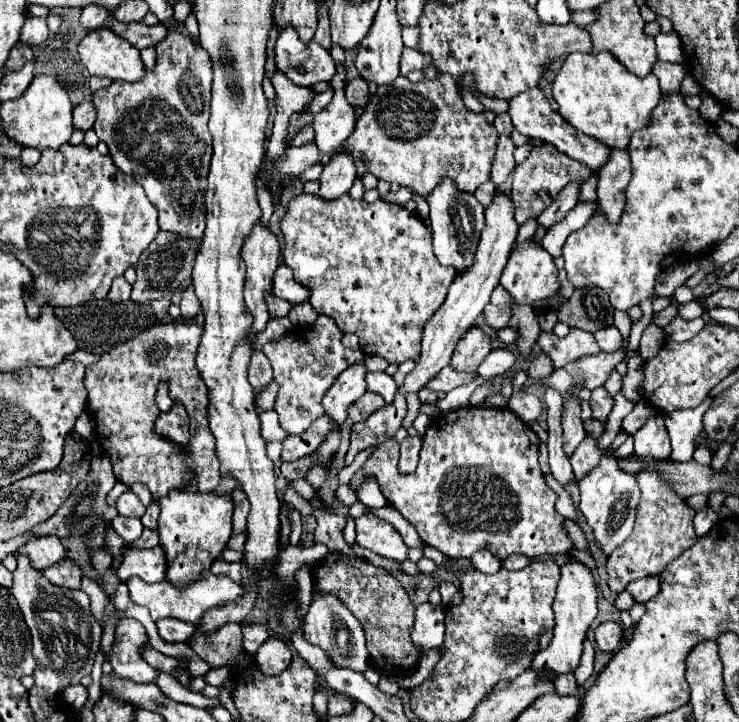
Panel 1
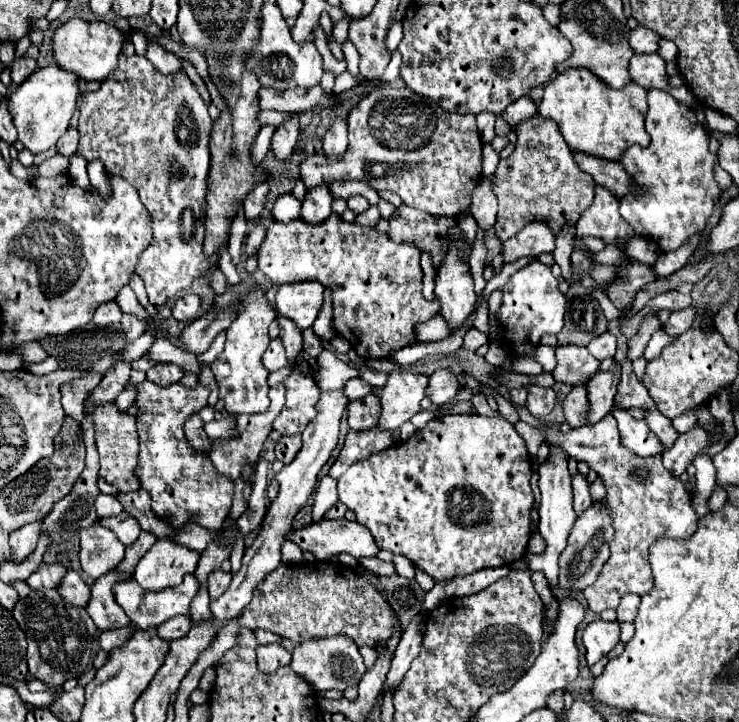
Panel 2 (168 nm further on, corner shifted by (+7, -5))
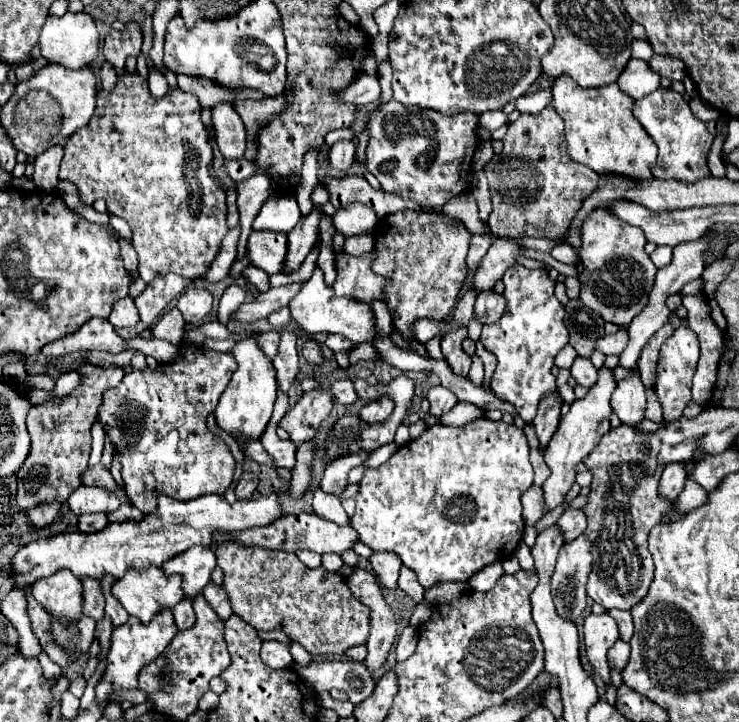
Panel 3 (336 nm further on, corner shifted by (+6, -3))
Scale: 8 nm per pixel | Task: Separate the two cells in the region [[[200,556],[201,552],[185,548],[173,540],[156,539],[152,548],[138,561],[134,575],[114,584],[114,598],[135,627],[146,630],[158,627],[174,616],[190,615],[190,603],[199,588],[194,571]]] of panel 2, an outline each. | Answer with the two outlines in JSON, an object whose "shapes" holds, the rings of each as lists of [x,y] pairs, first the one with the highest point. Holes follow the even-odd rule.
{"shapes":[[[[169,539],[156,543],[136,565],[134,580],[146,590],[159,591],[179,586],[184,575],[194,574],[201,552],[190,550]]],[[[194,574],[184,575],[183,582],[179,586],[163,588],[159,591],[146,590],[134,580],[134,577],[130,577],[114,584],[113,593],[119,608],[122,608],[126,616],[130,618],[131,623],[137,628],[146,630],[150,627],[158,627],[174,616],[189,616],[190,603],[198,593],[198,588],[199,583]]]]}

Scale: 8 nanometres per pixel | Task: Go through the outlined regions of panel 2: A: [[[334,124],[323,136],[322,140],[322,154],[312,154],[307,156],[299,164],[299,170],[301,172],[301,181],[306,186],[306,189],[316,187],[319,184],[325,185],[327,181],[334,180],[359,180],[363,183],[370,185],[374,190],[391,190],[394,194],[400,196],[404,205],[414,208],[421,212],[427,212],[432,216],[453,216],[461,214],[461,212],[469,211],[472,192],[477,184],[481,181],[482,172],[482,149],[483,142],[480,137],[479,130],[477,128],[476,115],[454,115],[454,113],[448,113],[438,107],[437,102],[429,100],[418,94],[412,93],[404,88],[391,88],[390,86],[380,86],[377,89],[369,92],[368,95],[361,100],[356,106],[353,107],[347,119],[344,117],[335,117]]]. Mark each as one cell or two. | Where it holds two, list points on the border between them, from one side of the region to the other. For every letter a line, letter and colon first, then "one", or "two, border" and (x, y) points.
A: two, border (347, 119), (346, 137), (348, 146), (344, 153), (331, 157), (322, 154)

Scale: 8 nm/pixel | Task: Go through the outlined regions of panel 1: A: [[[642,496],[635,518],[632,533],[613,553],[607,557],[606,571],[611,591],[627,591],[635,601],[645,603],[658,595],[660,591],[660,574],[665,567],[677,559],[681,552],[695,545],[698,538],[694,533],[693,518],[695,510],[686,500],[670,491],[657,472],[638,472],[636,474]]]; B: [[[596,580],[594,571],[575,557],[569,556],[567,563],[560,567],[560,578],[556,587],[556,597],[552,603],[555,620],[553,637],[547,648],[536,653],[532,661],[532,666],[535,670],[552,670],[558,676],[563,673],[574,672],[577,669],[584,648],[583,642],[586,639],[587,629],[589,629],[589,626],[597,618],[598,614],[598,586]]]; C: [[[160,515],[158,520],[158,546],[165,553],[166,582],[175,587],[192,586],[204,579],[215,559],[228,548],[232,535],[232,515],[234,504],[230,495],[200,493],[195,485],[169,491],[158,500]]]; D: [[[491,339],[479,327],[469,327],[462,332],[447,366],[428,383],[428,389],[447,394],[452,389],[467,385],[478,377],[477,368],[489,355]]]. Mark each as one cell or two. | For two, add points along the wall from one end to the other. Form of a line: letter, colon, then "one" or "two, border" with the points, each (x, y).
A: two, border (659, 576), (647, 575), (633, 579), (626, 589)
B: one
C: one
D: two, border (449, 366), (458, 371), (475, 372)

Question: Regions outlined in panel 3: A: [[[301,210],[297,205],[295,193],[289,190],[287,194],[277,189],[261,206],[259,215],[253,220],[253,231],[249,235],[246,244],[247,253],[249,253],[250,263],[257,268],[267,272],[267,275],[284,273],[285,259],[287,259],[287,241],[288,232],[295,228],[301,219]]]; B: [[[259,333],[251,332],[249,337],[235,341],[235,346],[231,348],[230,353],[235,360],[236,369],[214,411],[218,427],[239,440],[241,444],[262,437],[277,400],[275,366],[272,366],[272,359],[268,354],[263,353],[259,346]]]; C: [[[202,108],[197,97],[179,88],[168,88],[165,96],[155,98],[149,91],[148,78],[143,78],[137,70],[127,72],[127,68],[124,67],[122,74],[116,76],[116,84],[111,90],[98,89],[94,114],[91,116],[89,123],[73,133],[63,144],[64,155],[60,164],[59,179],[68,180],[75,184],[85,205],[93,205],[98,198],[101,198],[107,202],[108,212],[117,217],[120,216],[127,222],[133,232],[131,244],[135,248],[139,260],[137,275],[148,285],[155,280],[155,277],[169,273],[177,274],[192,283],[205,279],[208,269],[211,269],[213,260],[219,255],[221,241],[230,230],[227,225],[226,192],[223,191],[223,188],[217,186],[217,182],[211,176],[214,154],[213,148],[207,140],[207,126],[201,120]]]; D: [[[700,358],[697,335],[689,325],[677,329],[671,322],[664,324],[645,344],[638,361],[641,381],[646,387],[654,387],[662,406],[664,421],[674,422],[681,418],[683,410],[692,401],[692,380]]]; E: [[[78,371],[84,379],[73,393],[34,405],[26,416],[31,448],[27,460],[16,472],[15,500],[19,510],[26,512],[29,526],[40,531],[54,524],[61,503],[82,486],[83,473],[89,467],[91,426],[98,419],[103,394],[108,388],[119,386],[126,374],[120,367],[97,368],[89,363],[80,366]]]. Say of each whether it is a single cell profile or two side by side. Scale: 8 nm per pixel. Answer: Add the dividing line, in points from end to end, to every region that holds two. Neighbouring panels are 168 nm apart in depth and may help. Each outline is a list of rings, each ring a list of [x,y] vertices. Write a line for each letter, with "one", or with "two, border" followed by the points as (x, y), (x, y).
A: two, border (253, 231), (271, 229), (287, 234)
B: one
C: one
D: two, border (676, 329), (661, 344), (658, 350), (654, 386)
E: two, border (60, 503), (40, 502), (26, 512)

